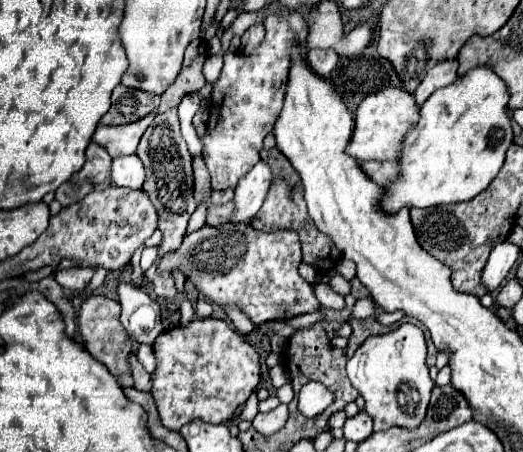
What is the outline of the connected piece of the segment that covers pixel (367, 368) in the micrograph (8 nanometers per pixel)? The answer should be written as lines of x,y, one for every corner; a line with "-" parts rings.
402,323
394,331
368,337
348,361
346,371
354,389
366,399
364,411
374,419
374,431
384,431
396,425
420,425
428,409
434,381
426,367
424,333
416,325

